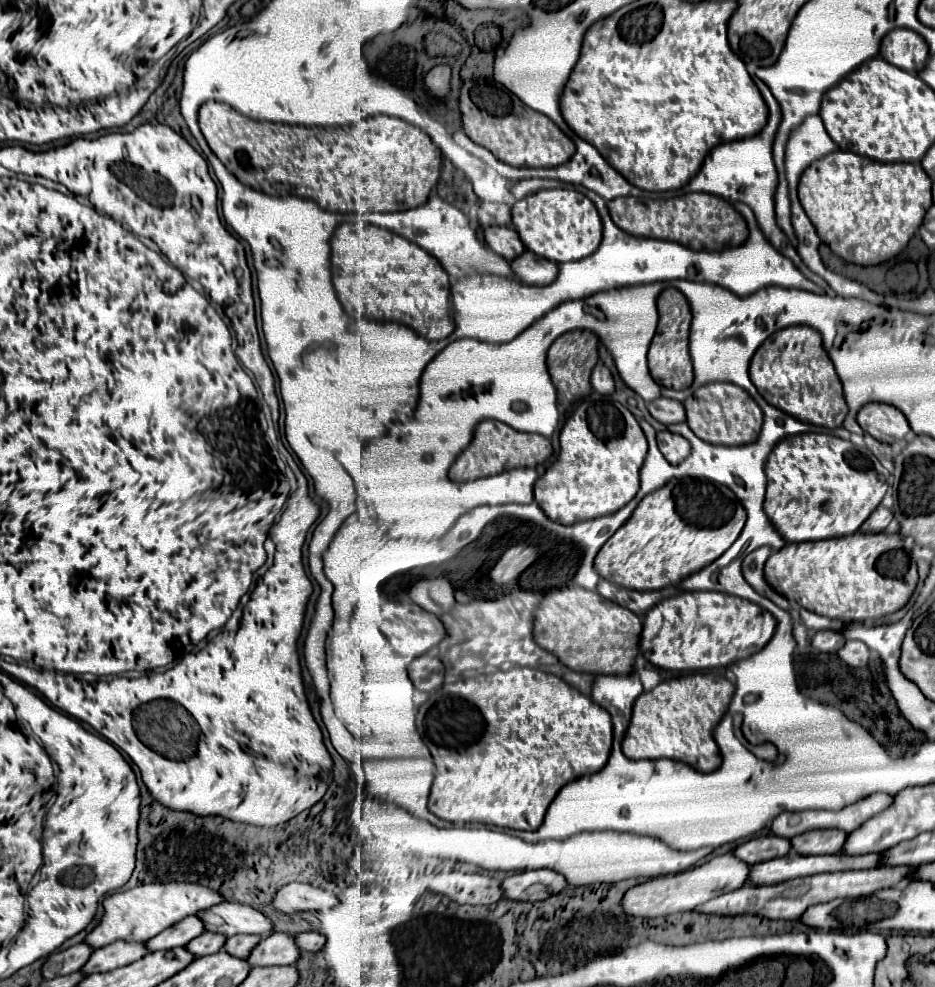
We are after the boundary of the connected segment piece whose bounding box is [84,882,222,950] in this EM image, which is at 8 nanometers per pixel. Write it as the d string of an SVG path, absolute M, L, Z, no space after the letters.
M166 882L166 884L144 884L136 886L126 892L118 892L104 900L104 916L100 924L86 936L86 944L92 950L104 948L108 944L114 944L116 940L124 942L148 942L152 936L160 934L162 930L170 928L172 924L198 914L200 910L212 908L214 904L220 904L220 894L212 892L210 888L204 888L200 884L192 882Z

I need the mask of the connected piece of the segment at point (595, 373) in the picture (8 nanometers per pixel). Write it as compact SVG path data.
M598 362L592 370L592 386L600 394L612 394L614 392L614 378L602 362Z

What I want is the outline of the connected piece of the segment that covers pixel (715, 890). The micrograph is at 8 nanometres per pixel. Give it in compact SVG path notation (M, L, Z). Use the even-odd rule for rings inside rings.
M724 854L724 856L716 856L706 864L694 866L686 872L674 874L674 876L662 876L662 878L650 878L642 884L636 884L634 888L630 888L620 906L622 912L628 916L640 916L640 918L658 918L658 916L668 916L668 914L676 914L676 912L686 912L686 910L694 910L696 906L732 892L736 888L740 888L742 884L746 884L748 880L748 872L750 866L746 862L740 862L734 854Z

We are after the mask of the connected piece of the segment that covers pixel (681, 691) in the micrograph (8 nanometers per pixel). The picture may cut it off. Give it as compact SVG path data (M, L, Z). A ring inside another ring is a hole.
M690 674L660 682L650 692L642 692L632 708L632 720L624 734L622 752L632 760L680 760L698 772L714 772L722 758L714 742L714 726L720 722L732 700L734 686L716 674Z

